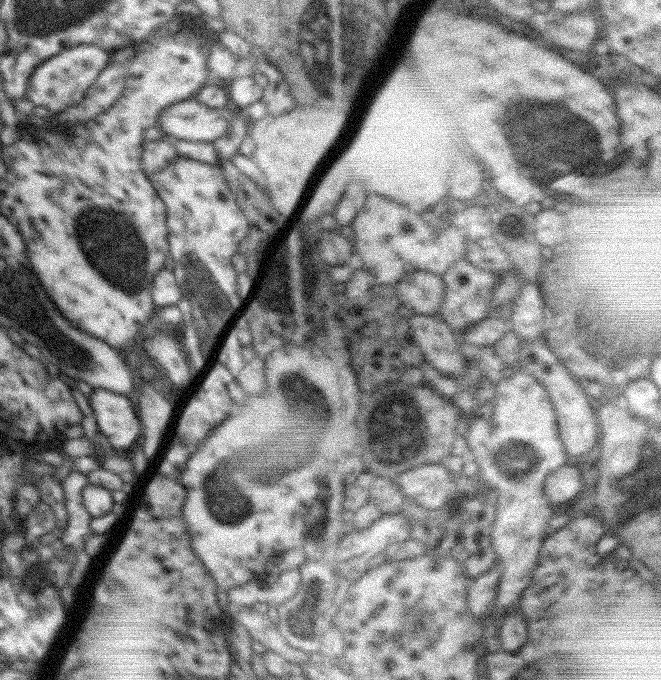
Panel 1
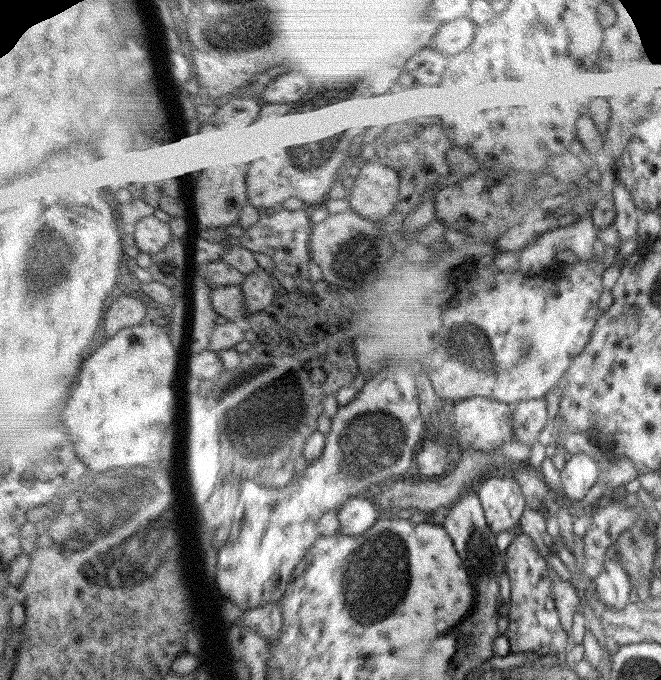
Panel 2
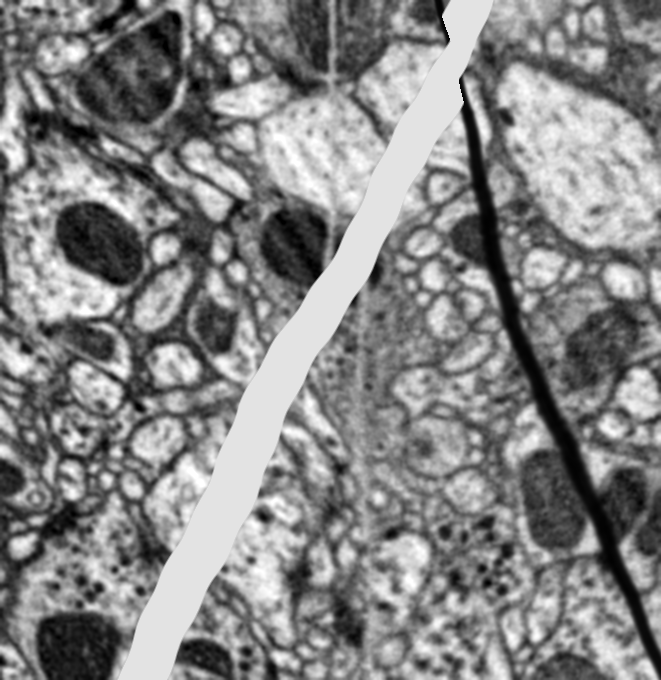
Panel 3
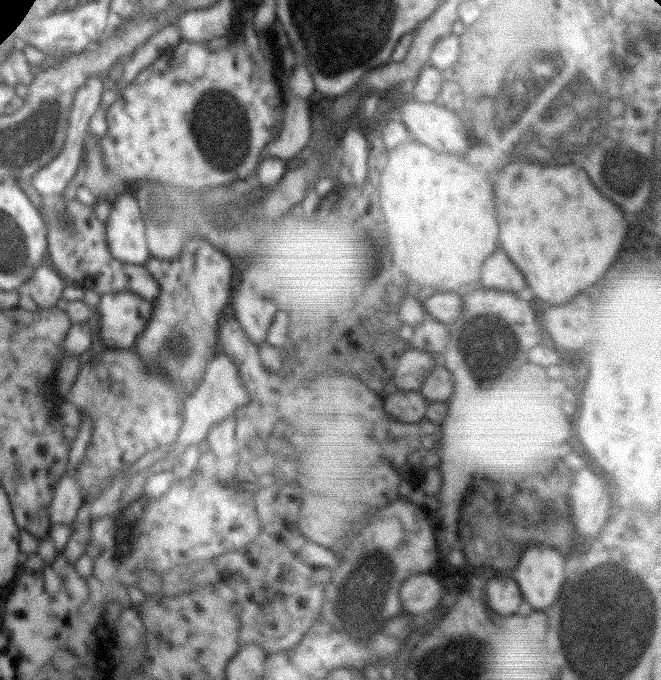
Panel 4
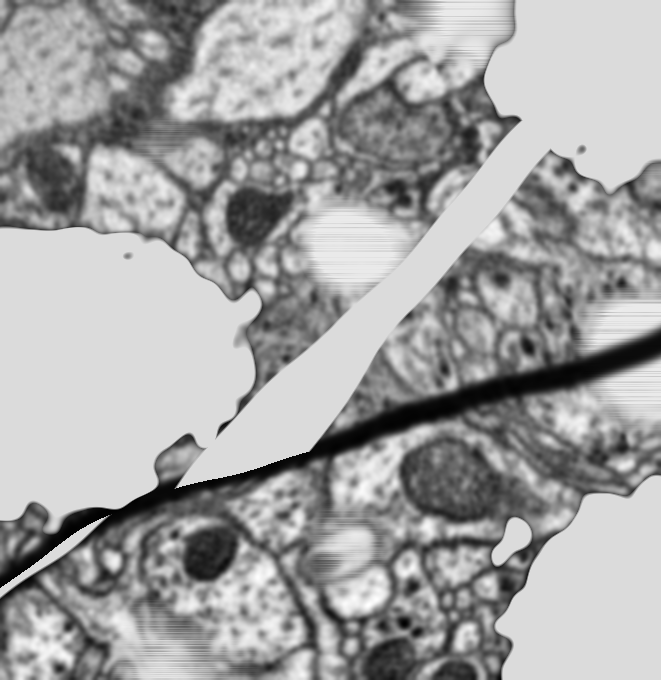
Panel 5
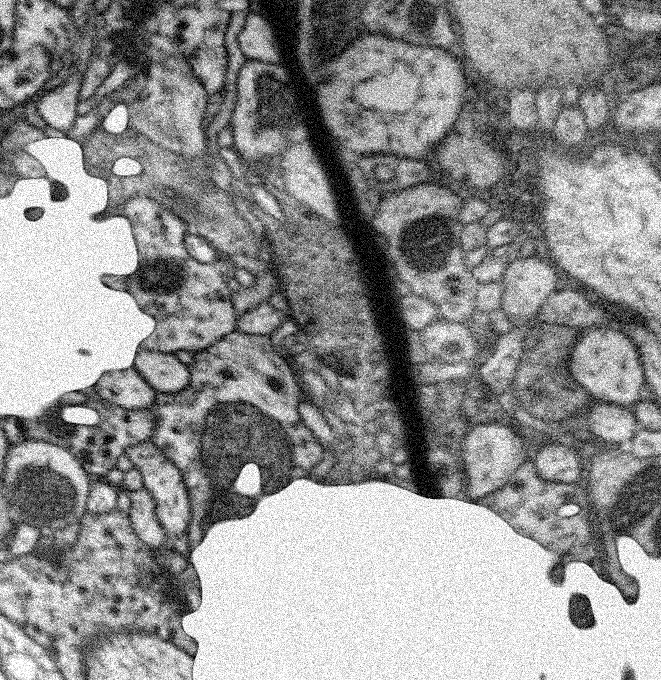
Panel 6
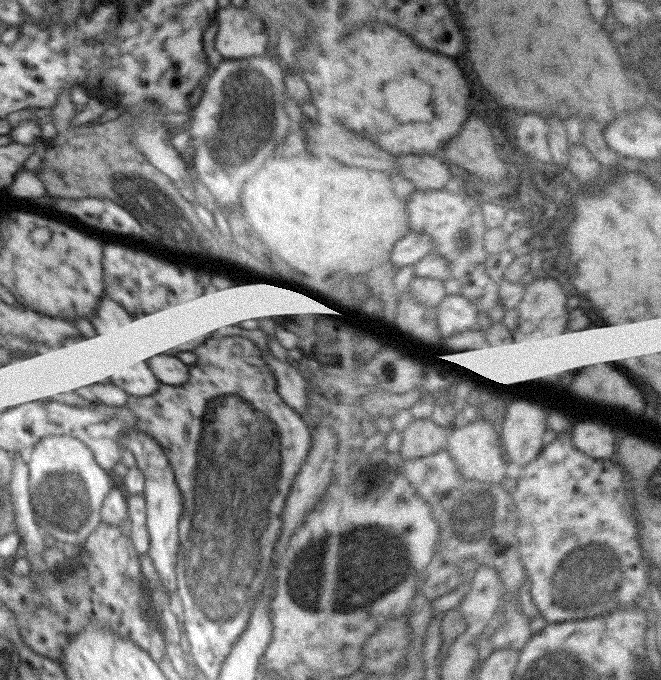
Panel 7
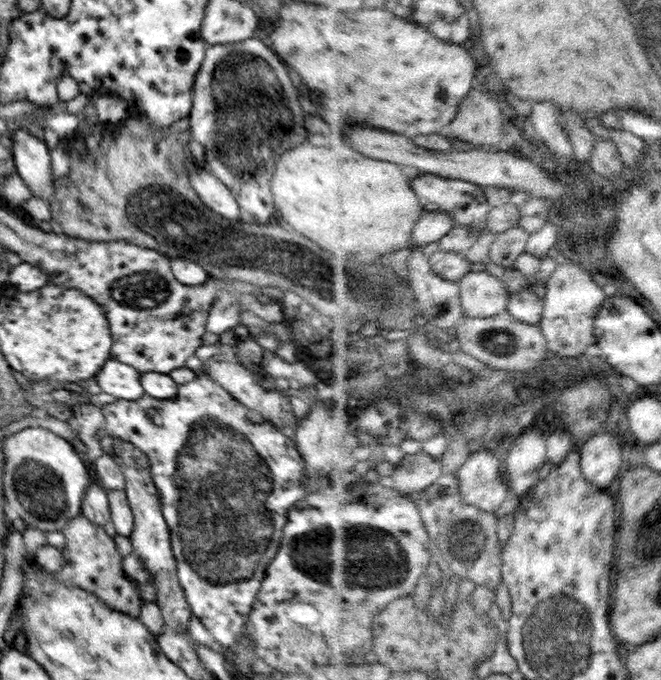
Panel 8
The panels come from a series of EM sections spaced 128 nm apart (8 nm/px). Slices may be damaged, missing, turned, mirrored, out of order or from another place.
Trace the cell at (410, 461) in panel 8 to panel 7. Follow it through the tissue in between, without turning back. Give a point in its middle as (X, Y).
(422, 438)

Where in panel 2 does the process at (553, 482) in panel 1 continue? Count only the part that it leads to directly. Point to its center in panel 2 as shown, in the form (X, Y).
(286, 87)

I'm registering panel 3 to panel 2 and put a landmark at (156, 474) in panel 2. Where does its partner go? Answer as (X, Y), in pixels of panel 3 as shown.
(352, 79)

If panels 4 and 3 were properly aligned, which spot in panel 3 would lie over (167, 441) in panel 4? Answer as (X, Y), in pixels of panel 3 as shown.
(309, 534)

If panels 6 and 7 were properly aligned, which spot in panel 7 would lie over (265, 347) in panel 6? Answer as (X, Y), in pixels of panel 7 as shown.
(250, 347)

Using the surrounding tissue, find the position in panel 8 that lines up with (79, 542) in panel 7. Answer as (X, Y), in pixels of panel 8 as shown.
(57, 529)

